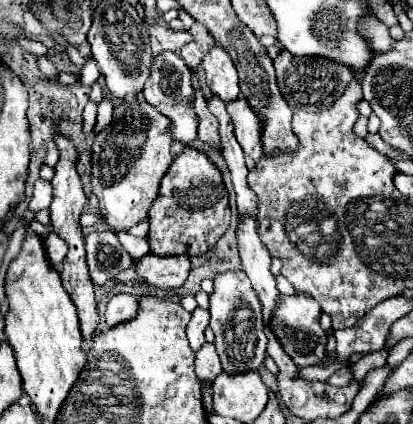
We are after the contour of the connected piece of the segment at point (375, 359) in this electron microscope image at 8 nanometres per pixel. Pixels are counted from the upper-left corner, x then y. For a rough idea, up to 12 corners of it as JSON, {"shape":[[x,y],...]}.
{"shape":[[389,348],[364,354],[350,365],[360,382],[369,370],[384,366]]}

